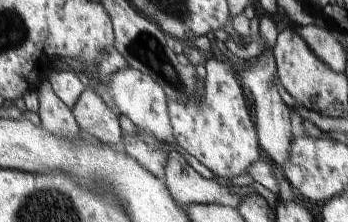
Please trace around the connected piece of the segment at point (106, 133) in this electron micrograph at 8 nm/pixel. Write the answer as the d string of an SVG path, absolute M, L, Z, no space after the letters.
M88 87L73 111L89 138L98 140L102 145L123 141L119 114L113 111L99 90Z

